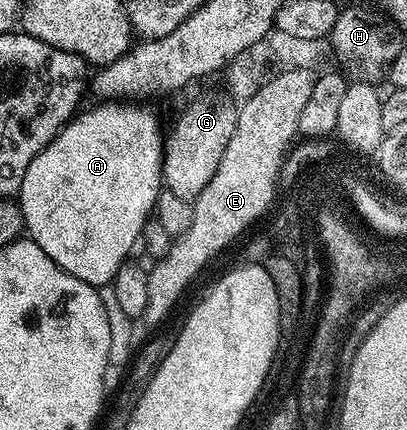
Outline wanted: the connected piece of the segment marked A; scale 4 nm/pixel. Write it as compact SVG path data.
M104 100L99 104L100 106L92 106L89 110L81 109L79 113L75 115L71 120L64 123L64 127L54 135L54 137L50 140L50 144L46 144L46 148L42 148L42 152L38 152L38 156L34 156L34 160L30 160L30 168L26 168L26 176L22 176L22 188L20 189L18 195L18 205L20 208L20 215L24 218L24 230L26 231L27 237L31 239L31 241L36 242L38 244L38 248L42 248L42 252L46 252L46 256L50 256L50 260L54 260L54 264L58 264L64 269L66 272L70 272L70 276L78 276L78 280L82 280L86 284L90 284L94 287L106 286L111 283L113 276L118 272L118 268L121 266L123 262L129 257L128 254L132 249L136 246L136 241L140 238L140 233L144 230L144 221L147 218L151 219L153 217L154 211L156 209L156 201L158 200L158 196L160 195L162 189L162 175L164 173L164 139L165 135L160 134L160 126L156 123L156 118L151 114L150 111L147 110L147 105L144 104L129 104L127 101L120 100Z

